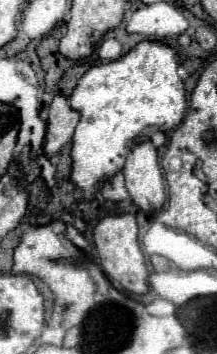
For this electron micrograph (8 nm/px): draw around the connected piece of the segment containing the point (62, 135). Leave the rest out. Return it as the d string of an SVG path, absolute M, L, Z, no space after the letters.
M55 95L51 105L49 105L49 117L47 117L47 135L45 135L45 145L43 153L45 155L55 155L67 141L71 141L73 131L79 123L79 113L69 107L69 97L65 95Z

